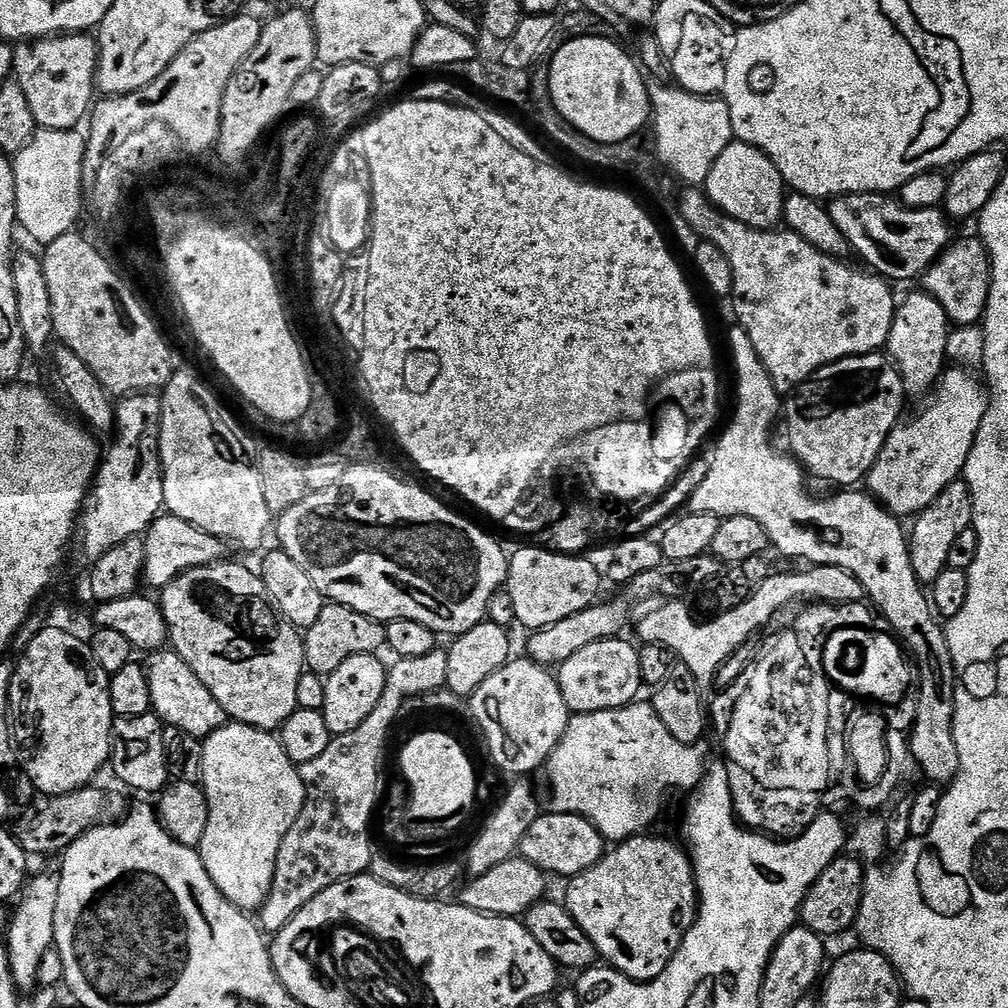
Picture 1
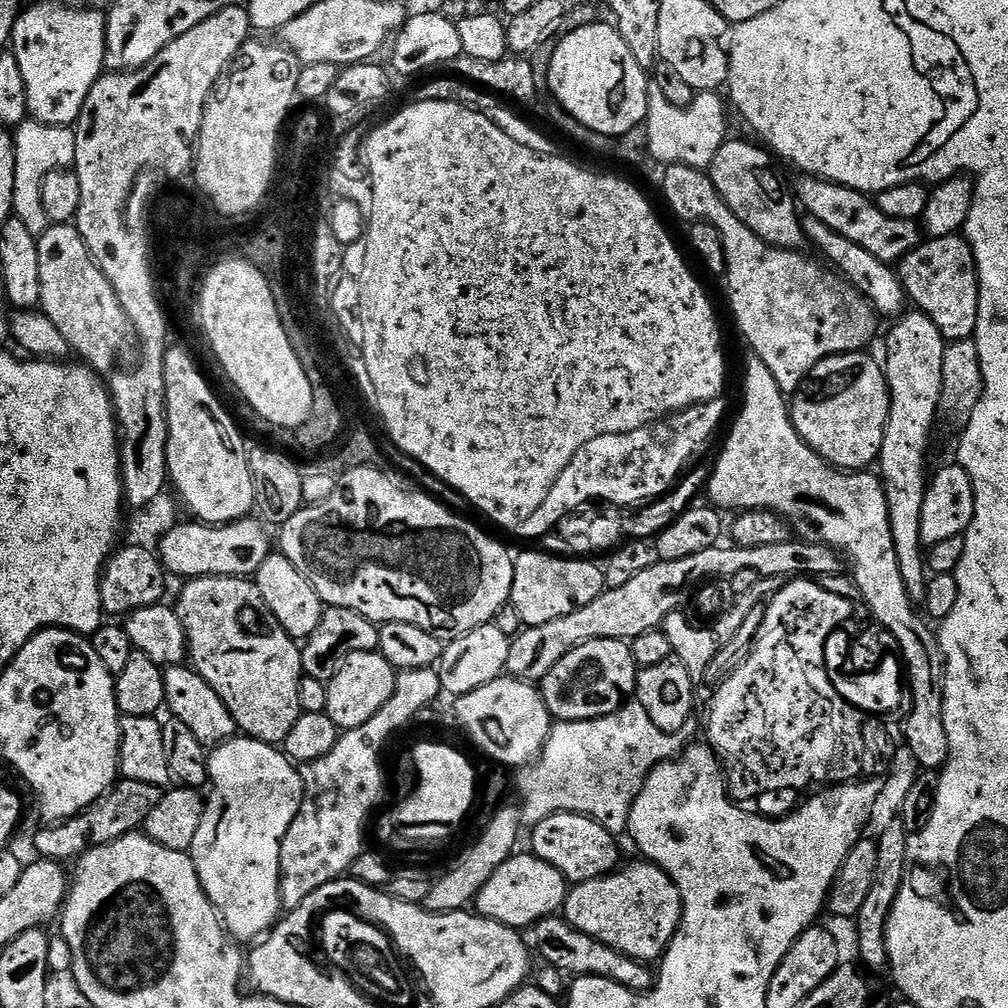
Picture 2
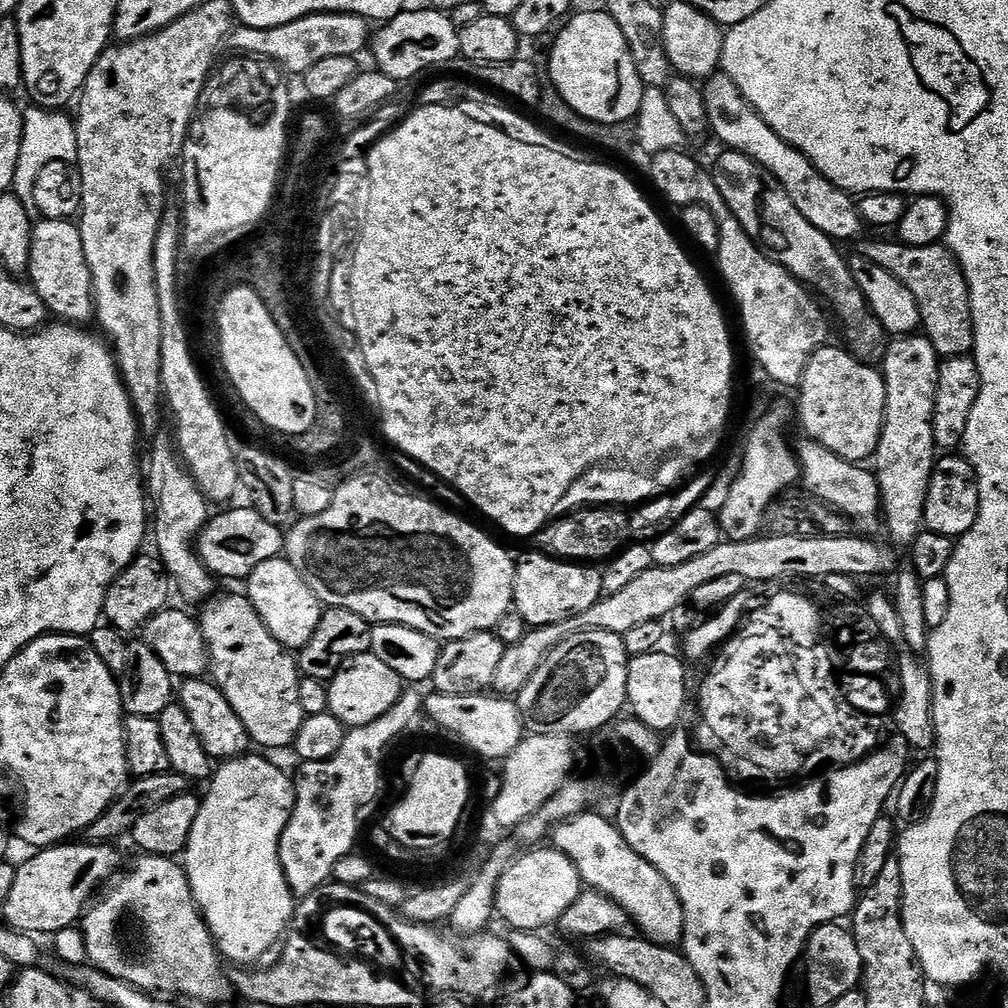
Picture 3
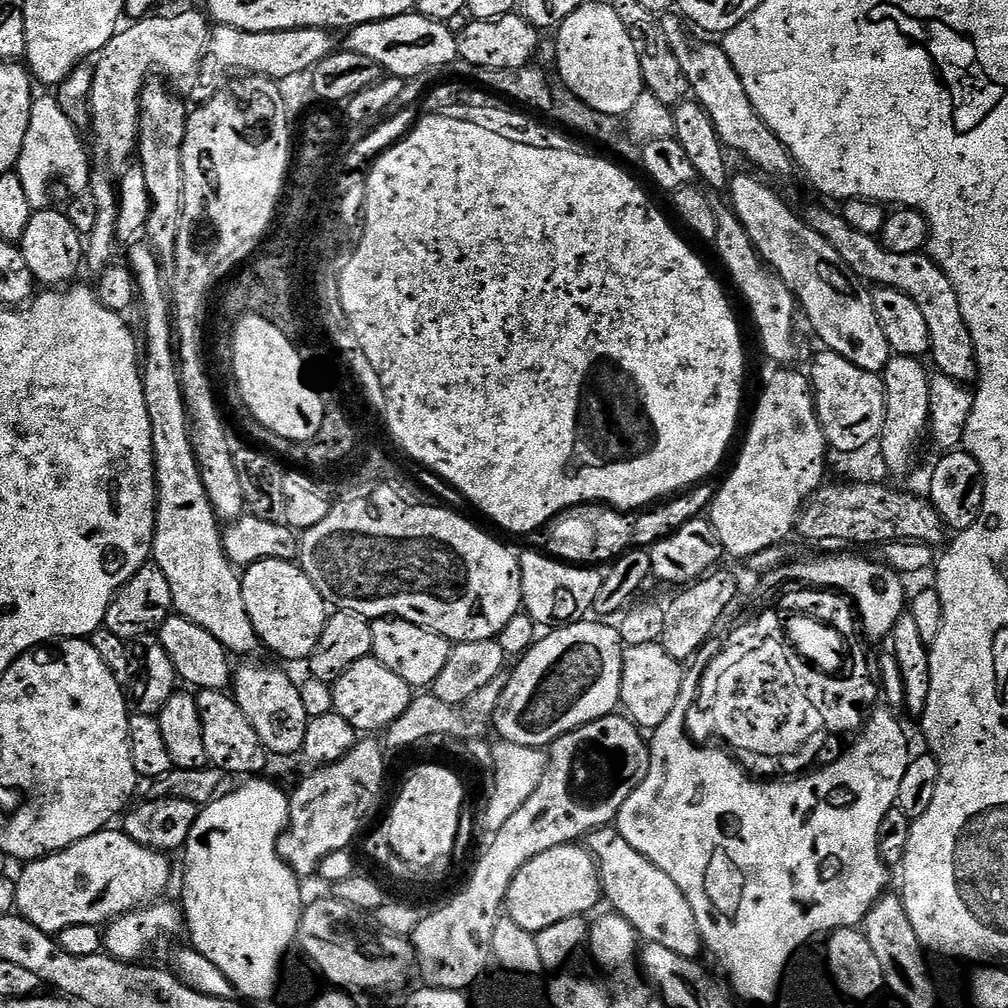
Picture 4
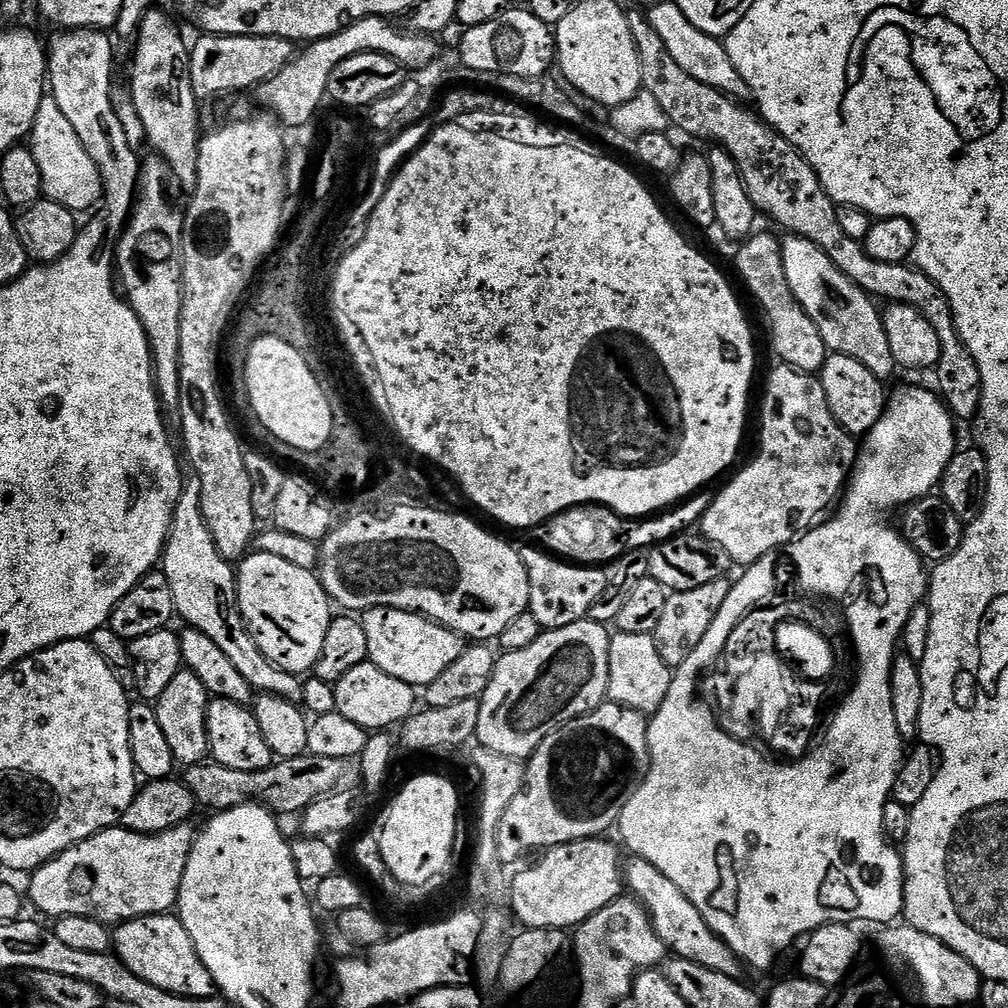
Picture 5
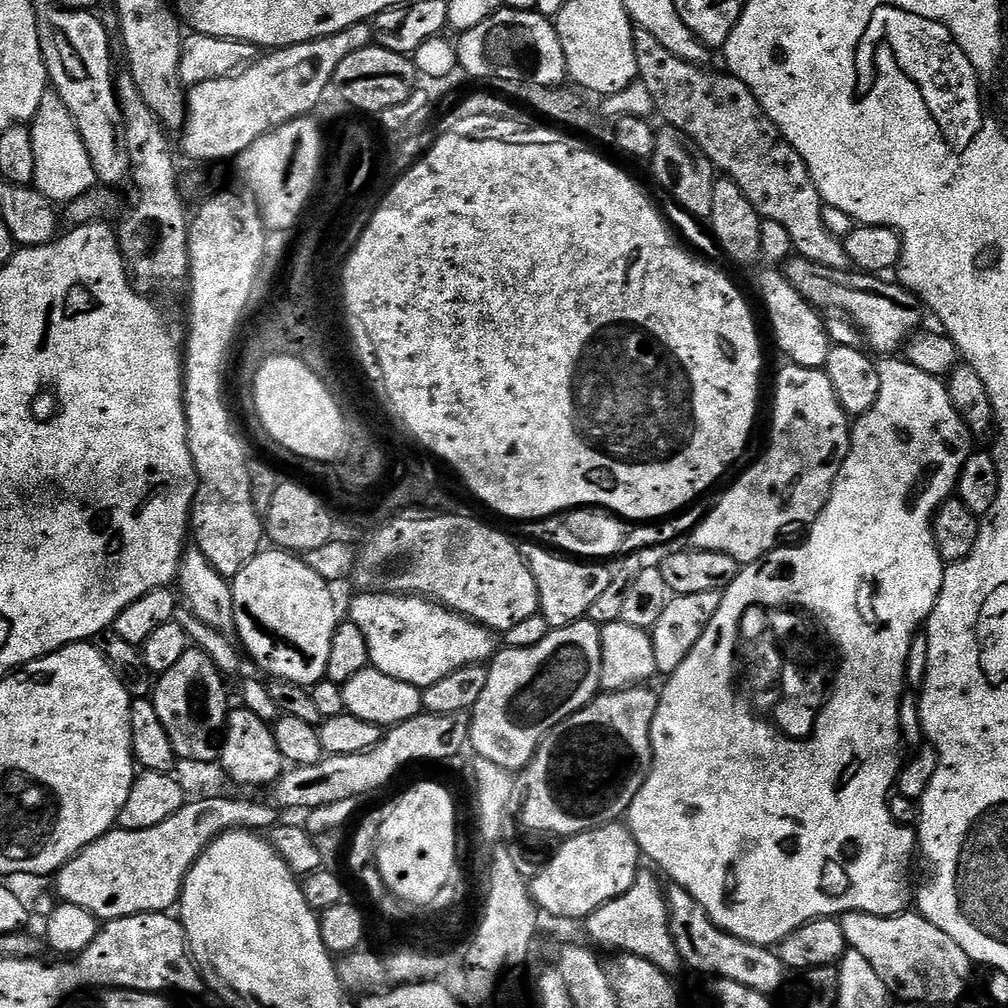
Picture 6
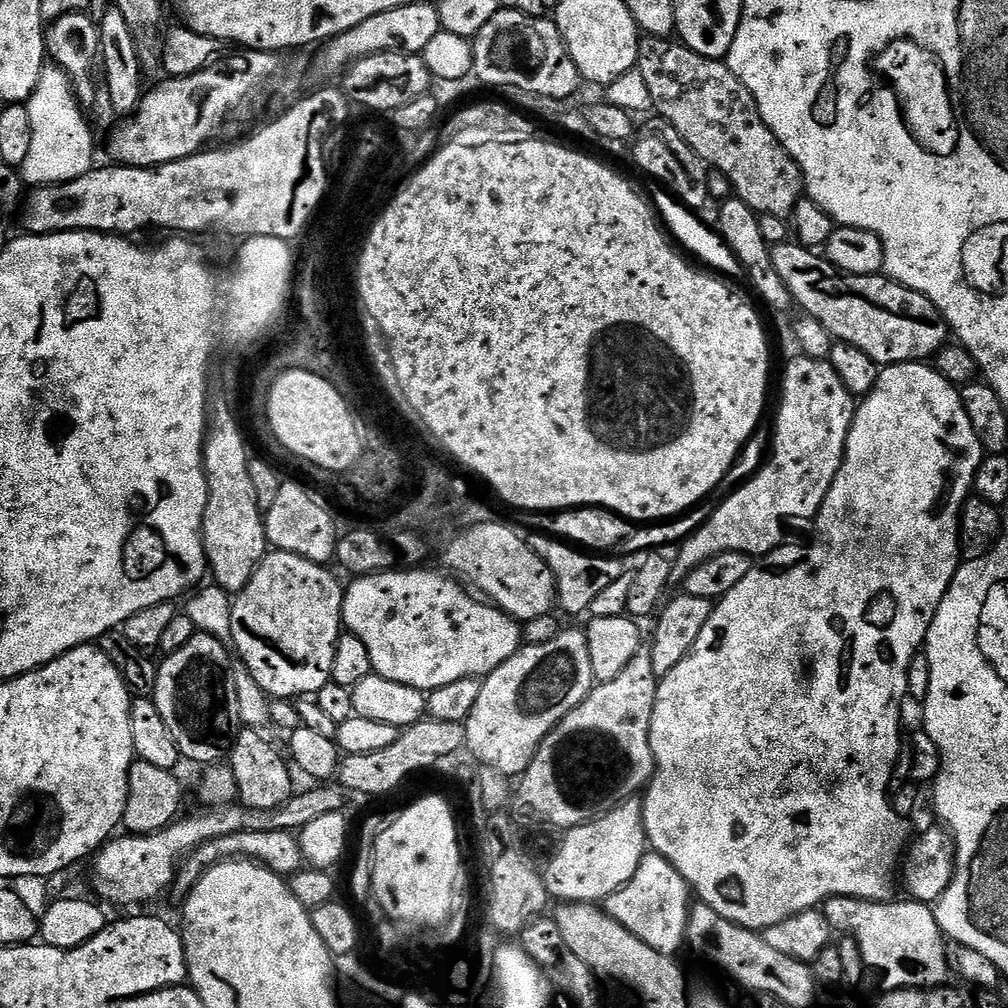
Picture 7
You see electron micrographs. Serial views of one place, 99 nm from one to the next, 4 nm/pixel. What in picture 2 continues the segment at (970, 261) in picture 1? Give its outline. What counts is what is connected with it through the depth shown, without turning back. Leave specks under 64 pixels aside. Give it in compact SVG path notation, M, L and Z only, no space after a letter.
M963 235L928 238L910 250L898 265L900 281L909 301L938 326L945 341L971 340L978 326L980 283L974 262L974 250Z

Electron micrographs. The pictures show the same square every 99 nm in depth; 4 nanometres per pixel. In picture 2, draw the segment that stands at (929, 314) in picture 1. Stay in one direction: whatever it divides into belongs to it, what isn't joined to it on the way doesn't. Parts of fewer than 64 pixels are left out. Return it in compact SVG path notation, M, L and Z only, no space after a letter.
M919 310L905 311L895 321L888 332L888 357L883 357L884 377L890 390L890 414L882 438L882 450L878 461L878 475L884 486L886 502L890 510L890 534L894 534L894 554L898 554L898 570L902 570L902 582L906 582L906 594L913 604L923 605L930 579L926 571L926 546L922 542L922 502L926 498L930 467L928 468L928 447L932 444L932 427L936 416L941 415L940 399L942 398L942 366L946 347L944 336Z

